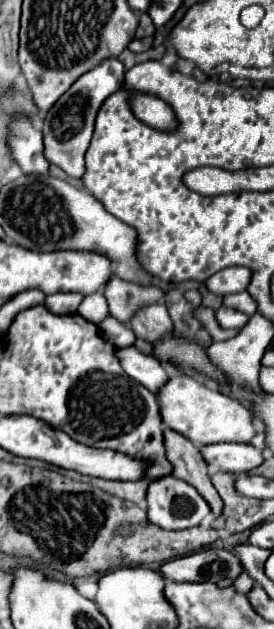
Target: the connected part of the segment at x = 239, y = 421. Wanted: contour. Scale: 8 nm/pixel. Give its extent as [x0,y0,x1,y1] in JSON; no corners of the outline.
[158,374,256,446]

